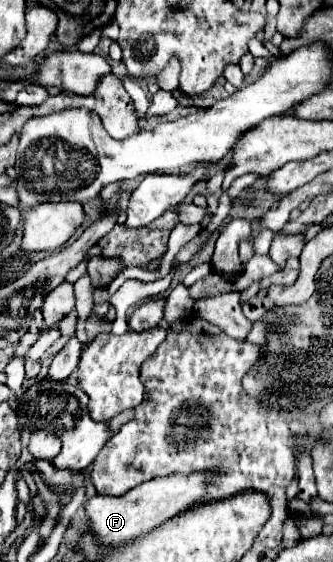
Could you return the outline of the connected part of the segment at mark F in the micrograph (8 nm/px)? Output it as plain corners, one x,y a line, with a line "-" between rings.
167,475
167,477
155,477
151,481
145,481
131,491
127,491
121,497
107,497
107,495
95,495
87,501
87,527
95,533
95,537
105,545
121,545
127,543
163,521
175,517
177,513
193,507
195,503
201,503
203,499
203,487
207,487
207,475

